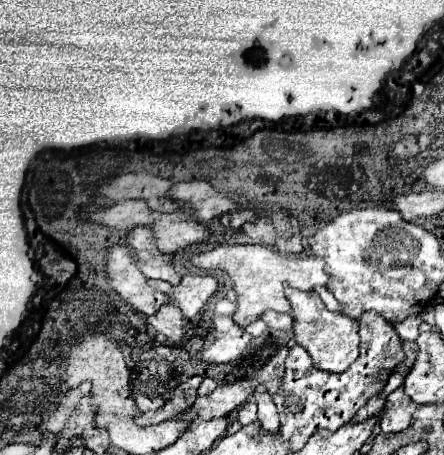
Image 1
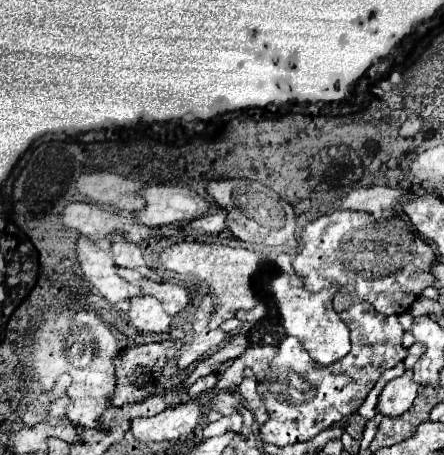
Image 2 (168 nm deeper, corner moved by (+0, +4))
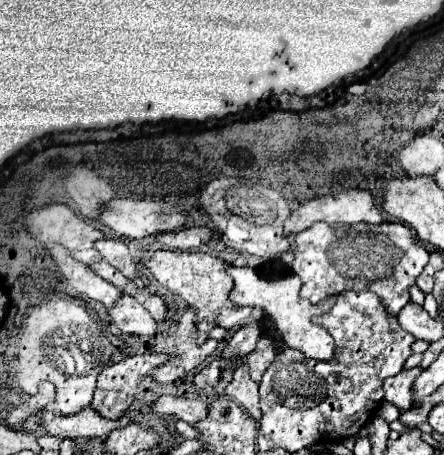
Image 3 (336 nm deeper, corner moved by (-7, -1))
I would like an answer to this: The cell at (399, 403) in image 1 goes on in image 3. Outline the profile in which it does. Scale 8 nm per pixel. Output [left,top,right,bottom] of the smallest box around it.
[383,366,421,412]

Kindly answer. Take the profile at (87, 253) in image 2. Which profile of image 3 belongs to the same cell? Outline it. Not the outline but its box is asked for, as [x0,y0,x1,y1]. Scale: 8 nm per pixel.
[47,244,123,308]

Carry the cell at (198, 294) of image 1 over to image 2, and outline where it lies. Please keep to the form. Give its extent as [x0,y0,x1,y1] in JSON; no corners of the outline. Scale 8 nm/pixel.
[138,279,190,315]

